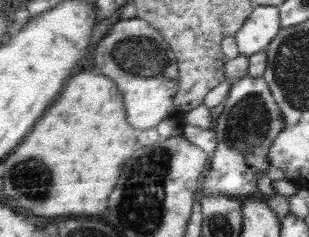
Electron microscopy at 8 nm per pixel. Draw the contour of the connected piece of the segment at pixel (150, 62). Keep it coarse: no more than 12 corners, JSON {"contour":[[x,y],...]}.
{"contour":[[146,19],[120,20],[95,63],[137,129],[176,110],[177,53]]}

